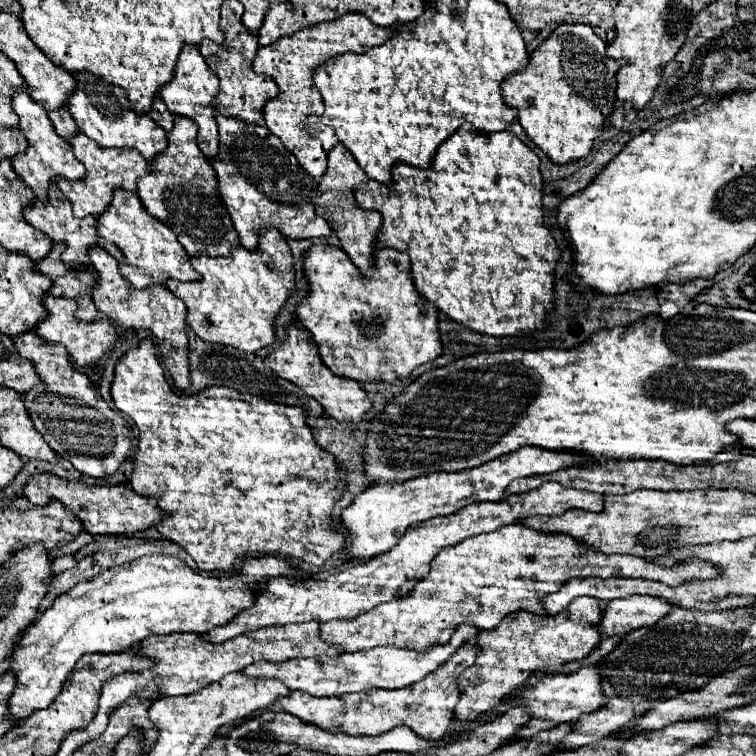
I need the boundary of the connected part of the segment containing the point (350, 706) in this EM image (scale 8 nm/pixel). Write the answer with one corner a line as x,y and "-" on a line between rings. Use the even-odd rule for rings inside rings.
463,643
459,651
435,673
427,675
423,681
417,681
403,689
371,689
367,693
347,693
343,697
313,697
303,691
293,691
287,697
281,697
283,711
297,715
301,721
315,723
325,729
335,729
351,735
379,735
397,725
411,727
419,737
427,741
439,741
447,735
447,729
455,717
453,709
461,699
457,677
475,663
479,647
475,643

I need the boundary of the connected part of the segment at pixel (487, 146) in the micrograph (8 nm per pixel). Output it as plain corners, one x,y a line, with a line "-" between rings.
461,125
447,141
443,141
443,145
439,145
439,153
435,155
435,165
431,165
431,169
411,169
411,165
395,165
393,169
395,185
379,185
377,181
369,181
367,185
361,185
355,191
355,197
363,209
379,211
383,215
383,225
377,237
377,247
391,247
411,257
413,283
423,301
435,305
449,319
459,321
461,325
477,333
491,335
491,337
523,335
523,333
533,333
541,329
547,321
547,315
555,307
553,285
555,285
555,267
559,259
559,249
549,229
543,223
543,179
539,173
539,163
541,163
539,157
511,131
499,131
499,133
487,135
487,133
479,133
477,129
473,129
473,125

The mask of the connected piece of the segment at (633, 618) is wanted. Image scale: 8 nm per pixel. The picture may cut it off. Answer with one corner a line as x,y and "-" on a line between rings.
631,595
625,599
615,599
605,605
599,631
607,637
627,635
635,629
655,625
675,607
677,605
663,601
663,597
649,597
649,595

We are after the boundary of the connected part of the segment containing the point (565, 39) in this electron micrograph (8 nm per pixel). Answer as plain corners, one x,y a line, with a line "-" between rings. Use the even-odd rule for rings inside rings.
565,23
559,25
549,39
535,49
535,53
529,59
529,65
507,77
503,83
503,101
517,109
517,121
521,123
523,131
529,135
529,139
555,163
565,165
571,161
577,161
581,157
587,157
593,149
595,137
603,133
605,119
611,115
615,107
615,73
619,69
619,61
611,61
605,53
605,43
593,33
589,25
583,23

